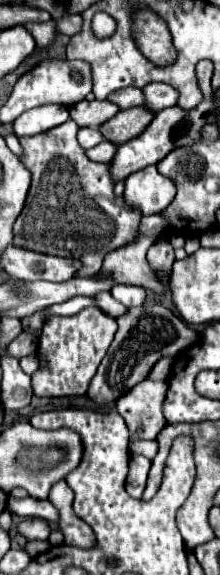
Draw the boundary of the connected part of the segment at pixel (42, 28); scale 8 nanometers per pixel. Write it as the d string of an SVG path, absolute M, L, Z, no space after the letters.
M51 19L51 21L47 21L47 23L29 23L29 25L25 25L29 31L31 31L31 35L35 37L35 41L37 41L37 49L45 49L45 47L49 47L53 41L55 41L55 37L57 37L57 21L55 19Z

